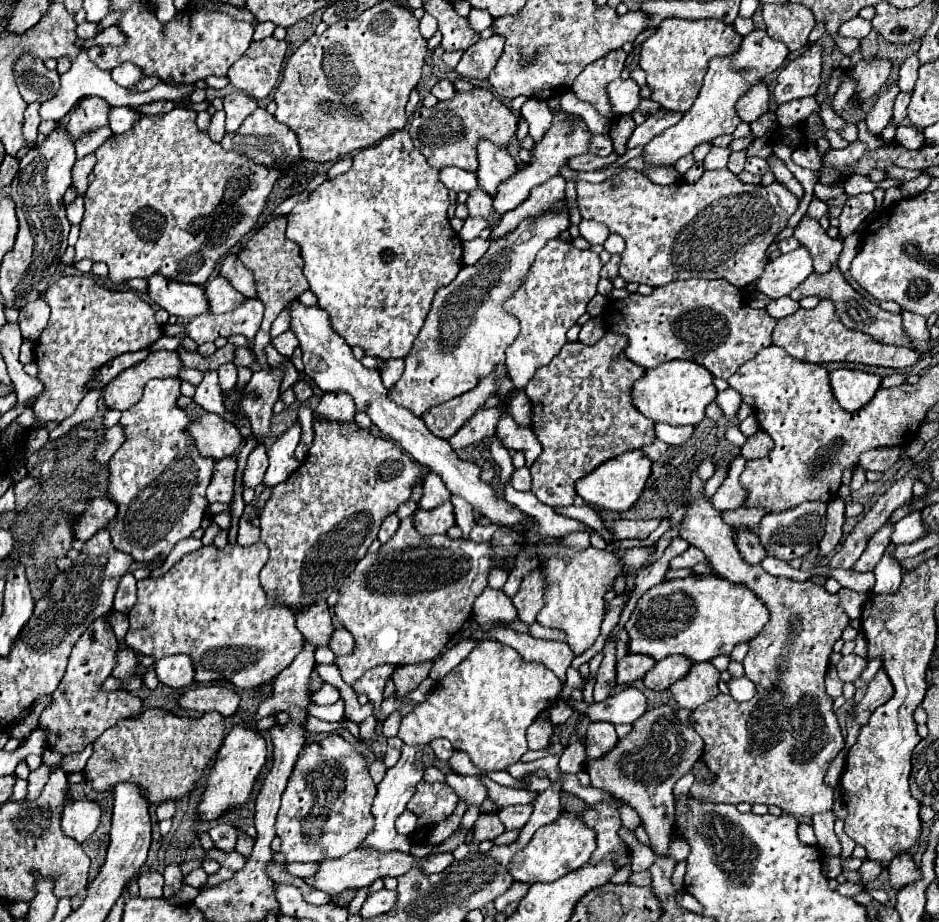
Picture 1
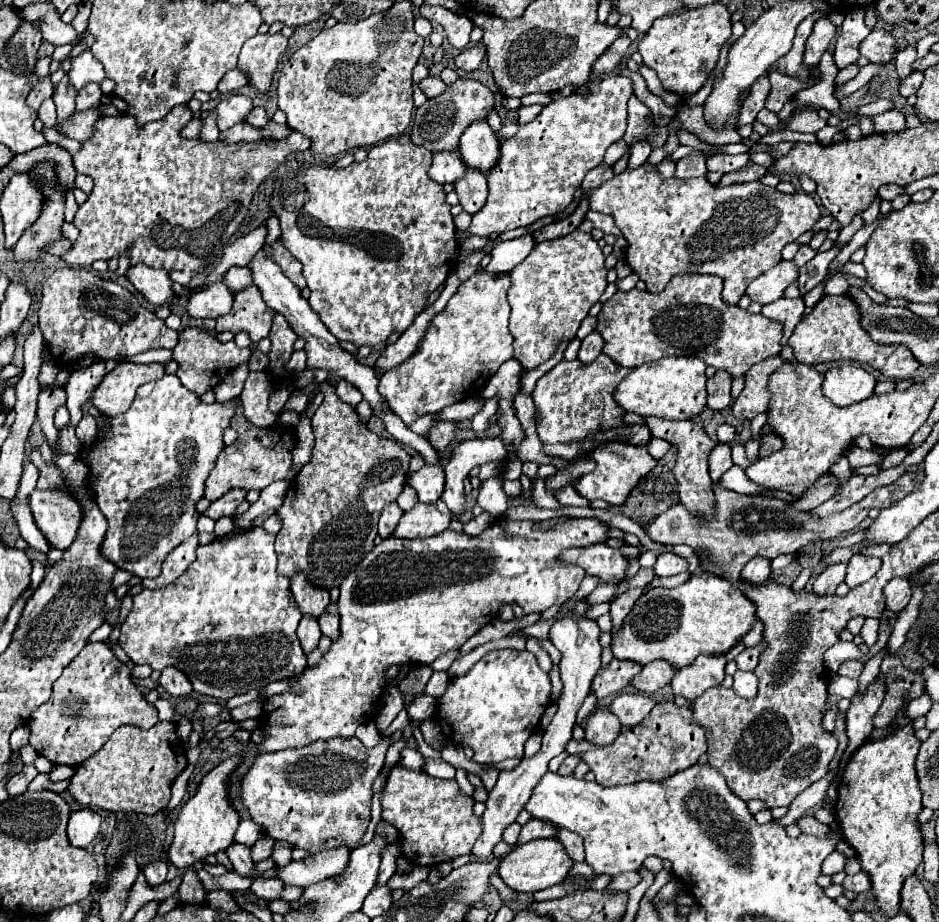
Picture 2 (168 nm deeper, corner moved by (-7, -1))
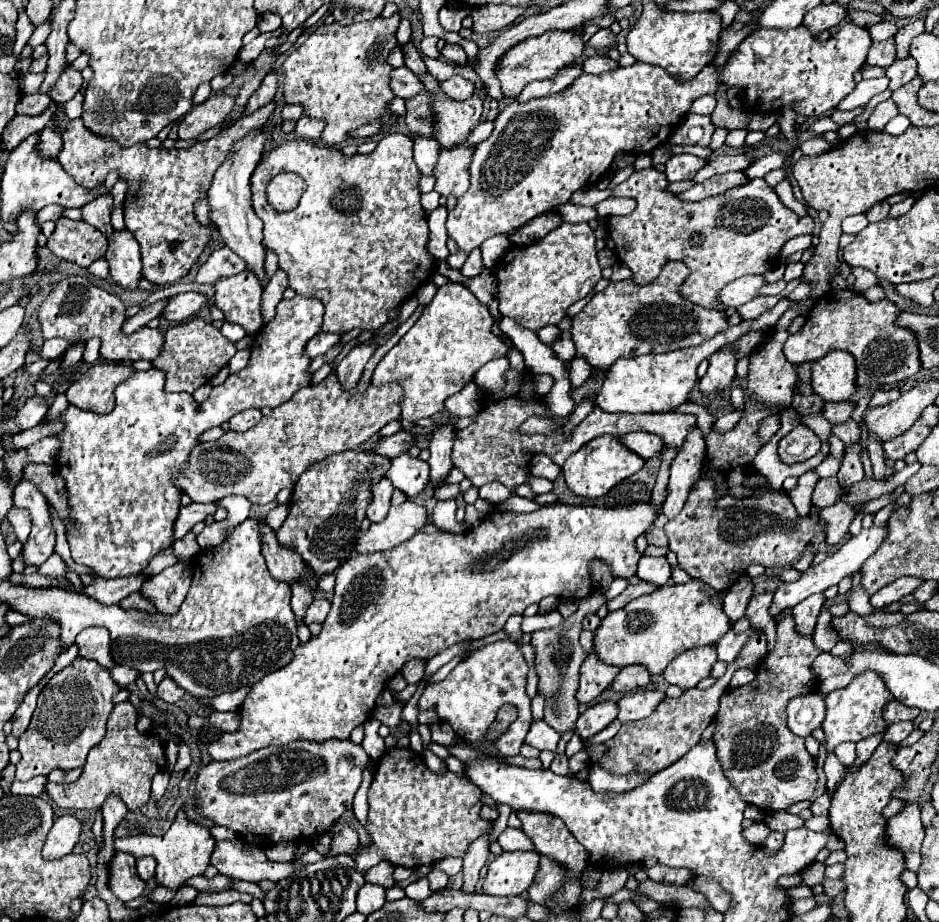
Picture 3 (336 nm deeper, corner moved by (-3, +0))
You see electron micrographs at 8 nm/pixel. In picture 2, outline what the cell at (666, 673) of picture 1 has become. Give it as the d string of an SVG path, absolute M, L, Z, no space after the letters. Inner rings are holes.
M657 660L657 662L643 666L641 672L637 676L633 676L631 686L637 688L639 692L653 694L659 688L663 688L665 684L669 684L673 676L675 676L675 668L665 660Z

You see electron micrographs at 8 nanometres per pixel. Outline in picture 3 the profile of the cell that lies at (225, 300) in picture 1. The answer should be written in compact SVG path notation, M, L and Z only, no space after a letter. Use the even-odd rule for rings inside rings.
M197 291L181 293L181 295L175 295L173 299L169 299L169 305L165 307L163 315L173 323L183 323L189 317L193 317L207 303L209 303L209 297L205 293L197 293Z

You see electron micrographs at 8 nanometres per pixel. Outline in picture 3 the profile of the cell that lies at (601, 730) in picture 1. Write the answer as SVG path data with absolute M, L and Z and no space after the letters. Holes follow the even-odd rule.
M601 701L597 705L591 705L577 719L577 735L581 735L583 739L591 739L599 731L603 731L613 719L617 719L615 701Z

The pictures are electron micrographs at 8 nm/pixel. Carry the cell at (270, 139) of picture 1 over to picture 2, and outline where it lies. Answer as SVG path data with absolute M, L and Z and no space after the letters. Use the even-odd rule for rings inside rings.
M253 108L253 110L245 116L245 122L249 122L251 126L261 128L261 126L265 126L269 120L267 120L267 114L265 114L263 108Z

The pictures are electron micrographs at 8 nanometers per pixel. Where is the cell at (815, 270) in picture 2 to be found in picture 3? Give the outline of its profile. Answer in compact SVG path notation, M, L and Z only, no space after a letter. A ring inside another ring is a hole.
M783 297L773 309L769 309L769 313L763 313L755 321L741 321L739 325L731 327L729 331L717 335L713 341L705 341L705 345L661 353L661 355L651 353L651 355L639 355L633 359L615 361L611 365L611 369L607 371L601 391L597 393L597 405L609 413L621 413L621 411L623 413L667 413L667 411L677 409L679 405L689 401L689 393L693 391L693 387L697 385L697 379L699 379L697 365L703 359L711 357L721 345L741 337L741 333L745 333L745 329L761 329L761 325L775 325L779 321L781 313L785 313L791 305L793 305L793 301L789 297Z

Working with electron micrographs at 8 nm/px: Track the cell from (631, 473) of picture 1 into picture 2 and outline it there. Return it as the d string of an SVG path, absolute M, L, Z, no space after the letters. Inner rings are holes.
M605 444L593 450L591 458L595 462L595 470L583 474L577 480L575 490L587 500L605 500L607 504L623 504L629 492L635 488L635 484L657 464L657 460L647 452L647 448L631 446L631 444Z

